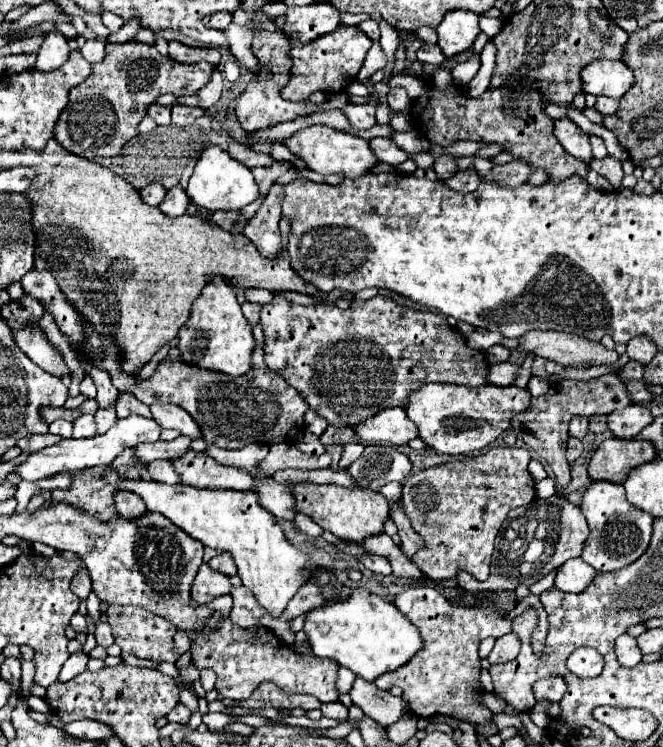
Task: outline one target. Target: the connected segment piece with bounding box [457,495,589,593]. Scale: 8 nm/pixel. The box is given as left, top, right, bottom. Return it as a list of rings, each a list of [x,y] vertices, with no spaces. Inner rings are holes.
[[[549,497],[549,499],[535,499],[533,503],[525,507],[517,507],[509,513],[505,519],[493,551],[493,565],[491,575],[487,581],[473,581],[473,577],[465,571],[457,575],[459,587],[465,591],[477,593],[477,591],[513,591],[519,585],[531,587],[539,579],[543,579],[547,573],[561,567],[565,561],[573,557],[581,557],[585,539],[589,537],[587,521],[579,507],[571,505],[563,497]],[[529,547],[535,547],[535,561],[525,561],[525,553]]]

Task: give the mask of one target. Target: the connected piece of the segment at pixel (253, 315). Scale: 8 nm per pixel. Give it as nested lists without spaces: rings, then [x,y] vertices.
[[[245,301],[241,307],[243,307],[243,315],[245,315],[245,319],[249,321],[249,325],[257,325],[257,323],[259,323],[261,305],[257,305],[257,303],[247,303],[247,301]]]

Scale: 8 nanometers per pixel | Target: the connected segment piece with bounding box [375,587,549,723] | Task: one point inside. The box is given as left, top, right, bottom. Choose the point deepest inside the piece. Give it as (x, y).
(443, 679)

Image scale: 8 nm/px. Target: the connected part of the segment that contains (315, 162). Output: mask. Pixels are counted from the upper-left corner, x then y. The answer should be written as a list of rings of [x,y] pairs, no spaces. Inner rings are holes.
[[[311,125],[311,127],[295,133],[293,137],[289,137],[285,141],[285,145],[291,149],[291,153],[295,157],[303,159],[309,169],[313,169],[315,173],[321,173],[321,175],[335,173],[335,175],[343,175],[349,179],[357,179],[357,177],[369,173],[379,163],[377,155],[369,147],[369,141],[359,139],[351,133],[343,133],[343,131],[325,127],[325,125]]]

